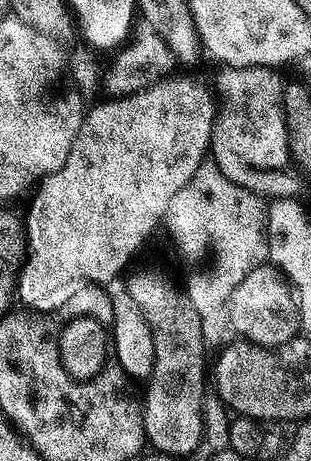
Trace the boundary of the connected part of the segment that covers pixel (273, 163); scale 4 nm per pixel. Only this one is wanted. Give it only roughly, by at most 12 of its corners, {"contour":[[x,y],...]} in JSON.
{"contour":[[224,66],[211,161],[272,196],[290,171],[285,83]]}

